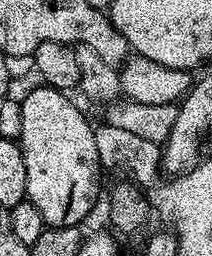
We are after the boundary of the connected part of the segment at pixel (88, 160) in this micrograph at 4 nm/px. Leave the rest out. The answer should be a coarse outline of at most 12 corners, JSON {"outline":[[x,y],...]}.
{"outline":[[69,93],[21,99],[26,197],[47,227],[98,198],[95,127]]}

